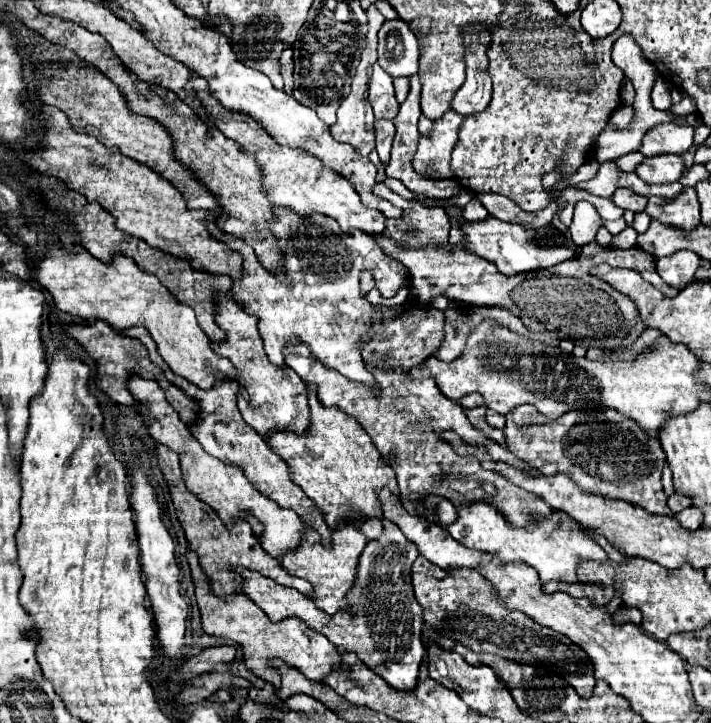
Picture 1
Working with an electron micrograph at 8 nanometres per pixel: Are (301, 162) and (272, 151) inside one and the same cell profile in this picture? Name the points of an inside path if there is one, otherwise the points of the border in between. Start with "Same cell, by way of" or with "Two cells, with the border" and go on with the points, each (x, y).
Same cell, by way of (285, 157)

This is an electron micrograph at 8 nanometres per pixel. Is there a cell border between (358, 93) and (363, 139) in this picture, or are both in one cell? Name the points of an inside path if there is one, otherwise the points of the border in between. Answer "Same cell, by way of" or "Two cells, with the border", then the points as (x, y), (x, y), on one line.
Same cell, by way of (352, 117)

